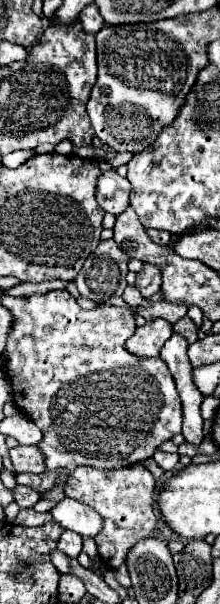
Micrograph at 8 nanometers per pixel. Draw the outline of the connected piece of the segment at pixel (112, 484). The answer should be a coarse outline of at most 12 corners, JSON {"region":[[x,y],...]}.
{"region":[[78,467],[64,493],[104,521],[98,555],[118,569],[150,537],[156,479],[146,467]]}

